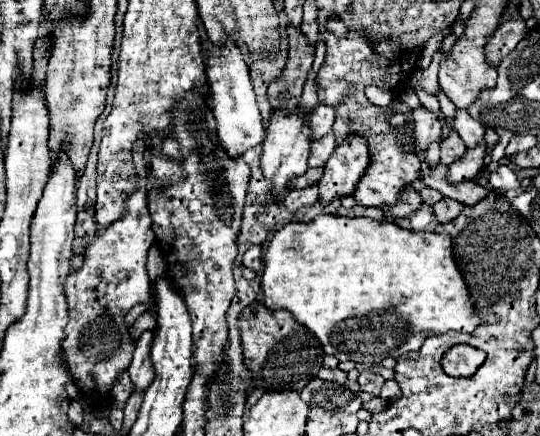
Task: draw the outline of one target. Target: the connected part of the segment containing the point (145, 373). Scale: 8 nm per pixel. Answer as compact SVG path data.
M143 331L129 365L129 377L135 383L137 391L145 391L151 385L151 379L155 377L155 369L151 367L151 343L153 343L153 331Z

